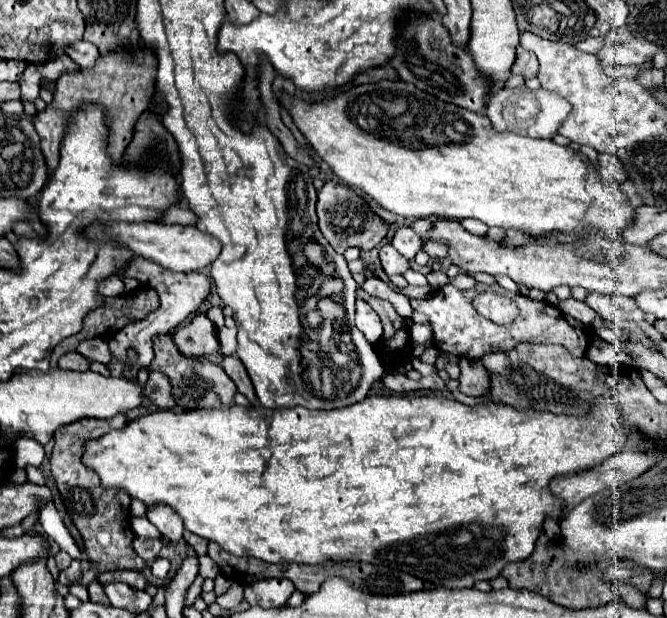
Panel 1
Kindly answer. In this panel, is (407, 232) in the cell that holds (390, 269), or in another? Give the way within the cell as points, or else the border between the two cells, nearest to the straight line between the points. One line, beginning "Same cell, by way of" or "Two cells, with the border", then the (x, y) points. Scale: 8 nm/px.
Two cells, with the border (391, 243), (402, 256), (411, 261)

